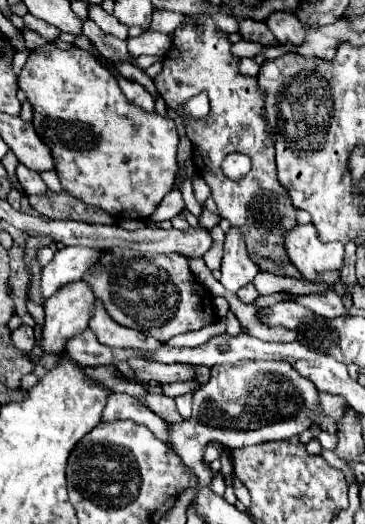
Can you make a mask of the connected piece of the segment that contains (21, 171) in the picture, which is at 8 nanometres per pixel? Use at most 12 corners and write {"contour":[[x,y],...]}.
{"contour":[[16,166],[16,178],[26,194],[46,194],[40,174]]}

